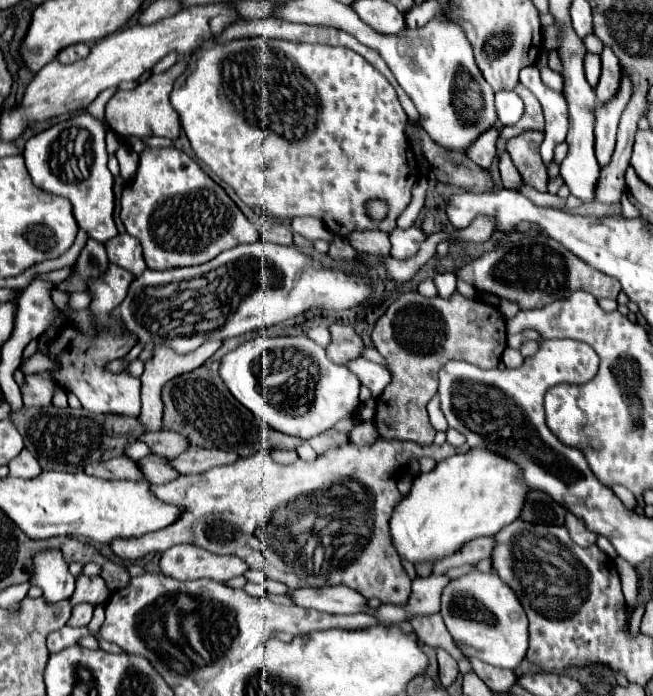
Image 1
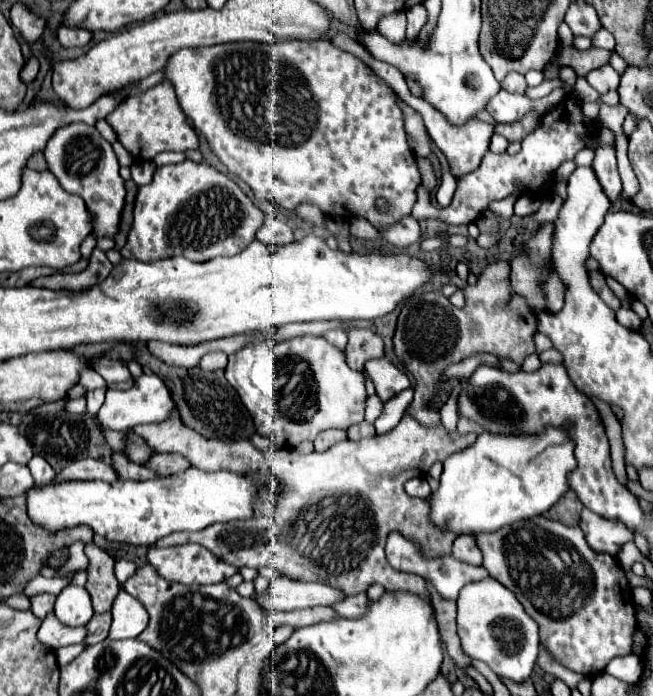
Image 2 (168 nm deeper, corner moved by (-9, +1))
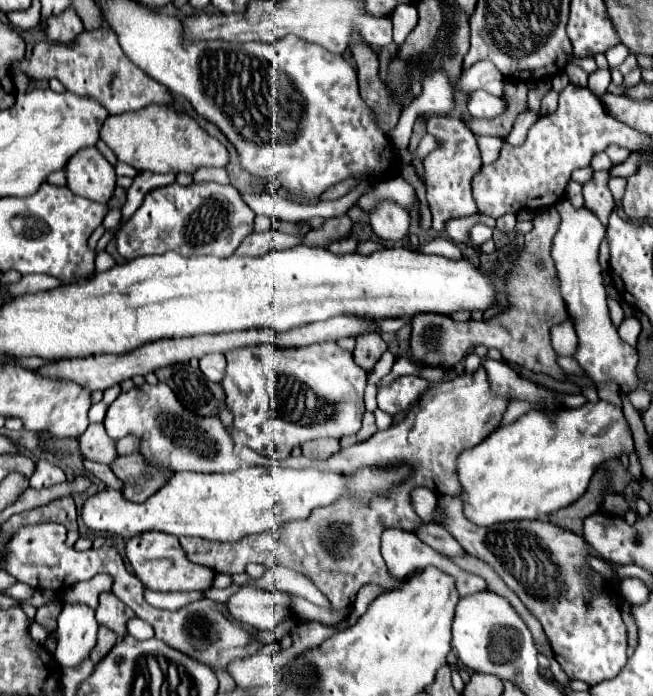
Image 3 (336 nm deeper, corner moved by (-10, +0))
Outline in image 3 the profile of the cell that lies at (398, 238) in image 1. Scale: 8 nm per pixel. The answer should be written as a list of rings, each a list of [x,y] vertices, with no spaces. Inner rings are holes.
[[[380,201],[370,211],[370,223],[374,233],[386,241],[398,241],[408,233],[410,215],[394,201]]]

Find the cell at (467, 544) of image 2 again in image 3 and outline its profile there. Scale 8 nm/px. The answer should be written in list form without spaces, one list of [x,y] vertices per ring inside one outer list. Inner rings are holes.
[[[428,523],[420,529],[414,531],[418,539],[422,539],[426,545],[430,545],[434,551],[442,553],[442,555],[462,555],[464,551],[460,549],[460,545],[456,543],[456,539],[442,527],[436,523]]]

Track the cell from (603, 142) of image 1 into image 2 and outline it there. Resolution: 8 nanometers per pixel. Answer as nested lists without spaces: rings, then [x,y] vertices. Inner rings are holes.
[[[601,144],[595,150],[595,160],[593,160],[593,170],[605,190],[605,194],[609,196],[611,202],[615,202],[619,198],[621,192],[621,178],[617,172],[617,158],[615,158],[615,144]]]

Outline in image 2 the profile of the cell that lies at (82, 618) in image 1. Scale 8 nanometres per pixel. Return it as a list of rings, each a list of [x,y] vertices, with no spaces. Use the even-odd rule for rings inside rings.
[[[107,612],[107,614],[95,614],[91,618],[91,622],[87,622],[87,626],[85,626],[87,632],[89,632],[85,644],[91,646],[91,644],[97,644],[97,642],[105,640],[107,632],[109,632],[109,626],[111,626],[111,612]]]

